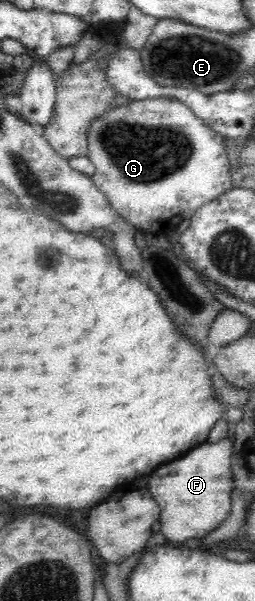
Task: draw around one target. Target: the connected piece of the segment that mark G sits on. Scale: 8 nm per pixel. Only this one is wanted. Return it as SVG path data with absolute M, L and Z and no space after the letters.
M168 97L133 101L129 106L96 118L88 130L87 156L95 167L92 181L105 195L111 209L137 230L147 232L151 238L159 236L159 232L165 229L177 228L185 218L191 218L200 206L234 187L224 138L203 123L181 100Z

